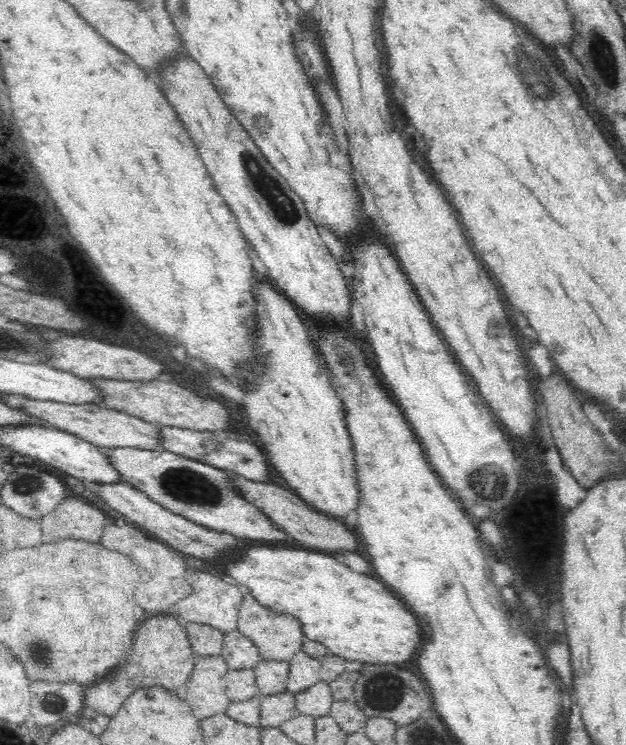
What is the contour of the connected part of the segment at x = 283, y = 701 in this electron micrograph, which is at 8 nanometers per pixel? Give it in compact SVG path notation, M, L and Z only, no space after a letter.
M284 692L261 696L260 727L280 727L284 721L298 714L294 694Z

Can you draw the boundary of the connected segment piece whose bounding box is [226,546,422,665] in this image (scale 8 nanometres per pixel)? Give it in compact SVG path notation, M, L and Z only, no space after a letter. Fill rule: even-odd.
M252 546L240 558L226 558L226 574L264 606L300 619L306 639L322 643L334 655L368 664L402 664L422 644L420 622L404 602L370 576L352 572L331 554L298 548Z

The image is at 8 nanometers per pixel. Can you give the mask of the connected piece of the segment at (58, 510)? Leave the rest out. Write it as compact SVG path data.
M64 500L50 514L40 518L44 538L42 542L56 542L66 538L98 542L108 526L104 512L82 500Z

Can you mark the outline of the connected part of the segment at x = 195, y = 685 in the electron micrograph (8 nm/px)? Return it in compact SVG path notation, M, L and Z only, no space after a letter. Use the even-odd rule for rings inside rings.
M222 655L200 657L188 682L184 684L186 696L182 700L190 704L198 719L225 713L230 700L227 696L226 677L229 671Z

